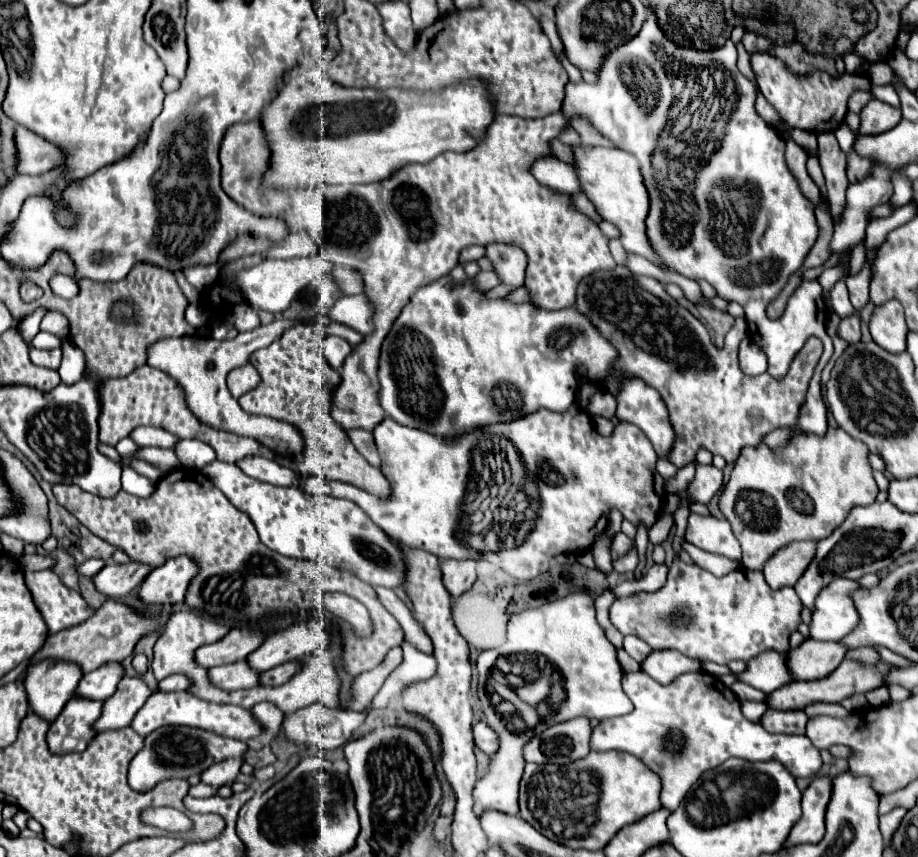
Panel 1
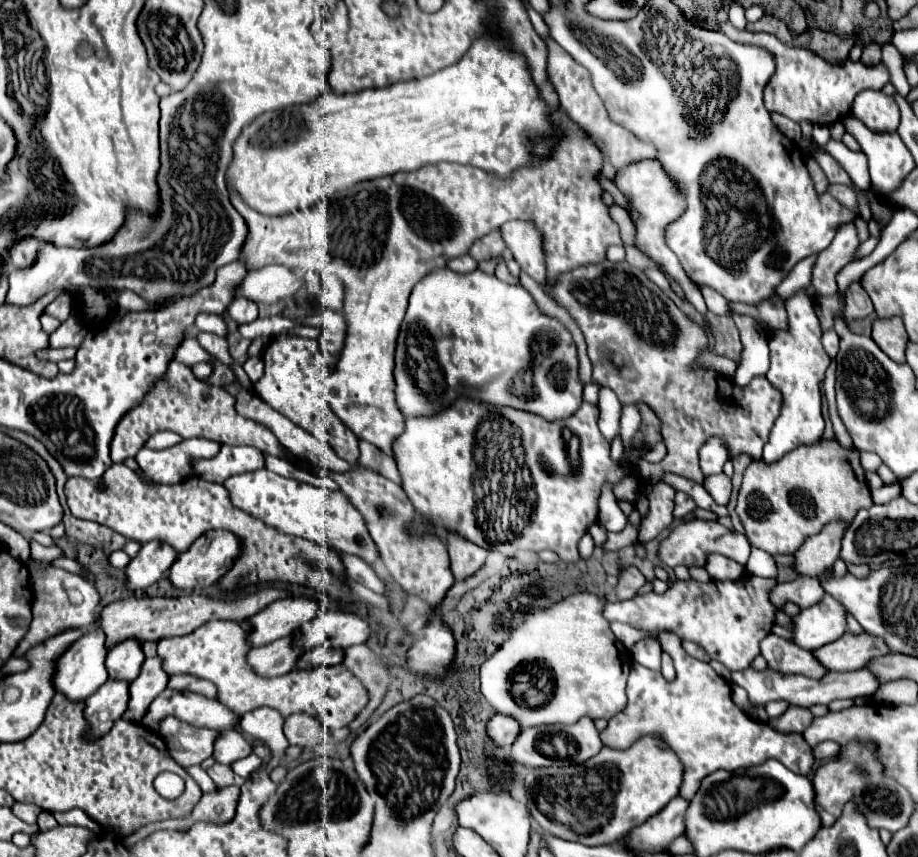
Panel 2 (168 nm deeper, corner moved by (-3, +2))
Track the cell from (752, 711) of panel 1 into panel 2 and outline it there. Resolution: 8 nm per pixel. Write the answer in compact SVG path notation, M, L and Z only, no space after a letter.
M747 668L747 670L741 670L741 672L745 672L745 682L751 682L751 686L743 682L743 676L739 672L731 674L731 682L733 684L741 682L737 686L745 688L747 694L749 694L749 700L757 700L757 704L767 704L771 700L787 700L791 706L809 708L813 704L829 704L831 700L837 700L837 698L857 698L857 696L869 698L879 688L879 680L869 668L861 668L861 670L855 670L855 672L831 672L821 680L811 680L811 678L802 675L781 674L781 672L771 670L771 668L767 668L767 670Z

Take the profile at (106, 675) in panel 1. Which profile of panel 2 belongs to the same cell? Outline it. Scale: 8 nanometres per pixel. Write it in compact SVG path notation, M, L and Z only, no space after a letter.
M119 642L119 646L113 646L107 654L109 678L115 676L115 680L131 682L135 676L139 676L143 660L145 654L141 650L141 642Z

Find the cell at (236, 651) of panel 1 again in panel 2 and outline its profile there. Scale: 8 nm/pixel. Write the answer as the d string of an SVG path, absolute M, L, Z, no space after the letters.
M307 598L277 600L263 612L249 618L249 622L253 624L253 632L249 632L247 638L253 646L269 644L277 638L293 634L297 626L309 622L311 618L315 618L315 614L319 614L319 602L315 600Z

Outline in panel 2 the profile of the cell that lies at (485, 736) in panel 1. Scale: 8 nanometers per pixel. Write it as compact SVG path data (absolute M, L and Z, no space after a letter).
M495 714L495 716L489 720L487 732L489 732L489 738L491 738L499 748L509 748L509 746L515 742L515 738L519 736L521 726L519 726L519 722L515 722L515 718L511 718L509 714Z

